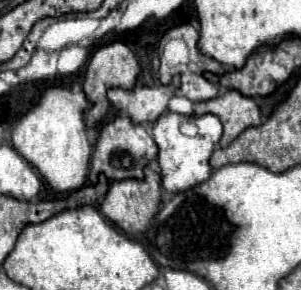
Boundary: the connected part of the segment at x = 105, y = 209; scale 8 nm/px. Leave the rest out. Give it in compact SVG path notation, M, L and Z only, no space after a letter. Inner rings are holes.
M145 168L145 178L143 180L119 180L111 182L111 188L101 204L101 212L117 224L123 232L127 234L141 234L149 228L151 218L157 214L161 204L161 174L153 168Z

